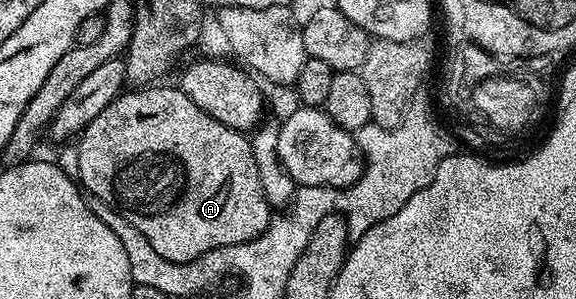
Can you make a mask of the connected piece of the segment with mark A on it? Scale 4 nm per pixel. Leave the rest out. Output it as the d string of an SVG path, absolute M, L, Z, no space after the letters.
M147 85L120 93L77 139L78 182L88 196L105 201L137 233L141 233L174 263L192 263L197 257L218 247L232 247L253 241L267 229L273 209L267 203L259 180L259 166L253 157L251 140L246 134L205 113L178 86Z

